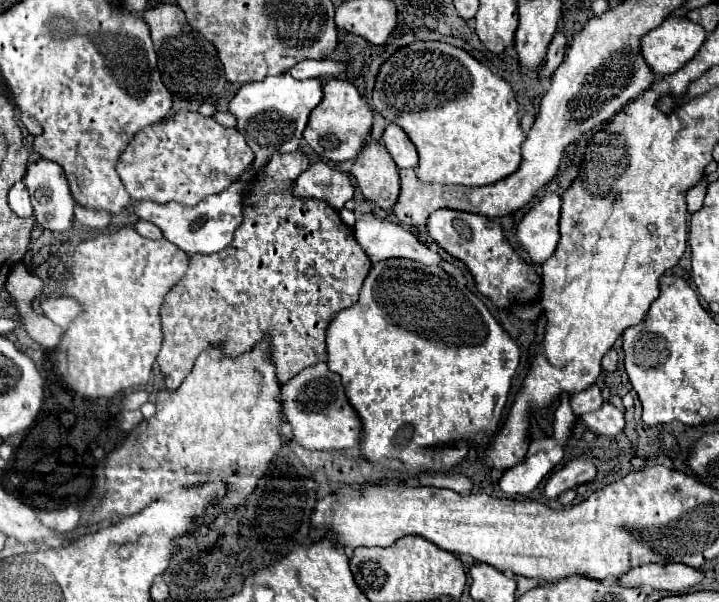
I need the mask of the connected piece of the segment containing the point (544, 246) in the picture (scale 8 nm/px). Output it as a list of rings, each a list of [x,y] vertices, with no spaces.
[[[545,192],[533,202],[517,226],[519,244],[537,264],[543,264],[559,242],[559,206],[561,198],[553,192]]]

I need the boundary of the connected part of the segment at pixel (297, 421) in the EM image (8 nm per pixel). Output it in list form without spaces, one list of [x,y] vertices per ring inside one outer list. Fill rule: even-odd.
[[[325,362],[301,370],[295,378],[281,386],[279,402],[283,416],[293,428],[295,440],[309,450],[343,450],[359,446],[361,420],[343,394],[341,378],[329,372]]]

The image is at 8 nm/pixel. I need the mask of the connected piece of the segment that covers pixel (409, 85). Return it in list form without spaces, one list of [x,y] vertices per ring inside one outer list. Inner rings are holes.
[[[415,42],[397,50],[381,66],[373,88],[373,106],[383,118],[399,124],[417,146],[417,176],[423,182],[487,186],[507,178],[521,164],[521,144],[527,136],[519,126],[519,108],[511,86],[471,54],[445,42]]]

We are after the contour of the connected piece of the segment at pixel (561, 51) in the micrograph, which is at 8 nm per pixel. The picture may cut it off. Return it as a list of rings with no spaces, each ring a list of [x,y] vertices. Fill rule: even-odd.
[[[559,30],[555,34],[555,38],[551,40],[551,44],[549,44],[549,50],[547,50],[543,66],[539,68],[541,78],[549,80],[553,76],[553,72],[559,68],[559,64],[563,62],[563,56],[565,56],[565,44],[567,44],[567,38],[565,38],[563,30]]]

